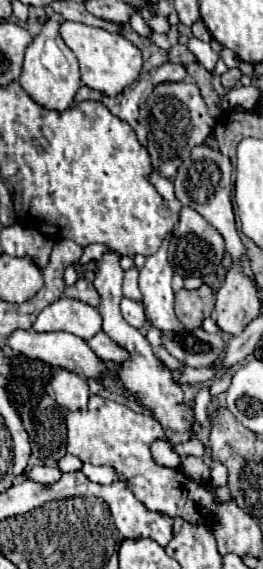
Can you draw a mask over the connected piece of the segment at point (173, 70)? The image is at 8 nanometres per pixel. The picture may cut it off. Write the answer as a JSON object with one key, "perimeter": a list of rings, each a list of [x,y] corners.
{"perimeter":[[[165,63],[157,69],[157,73],[153,75],[153,85],[161,85],[165,81],[183,81],[187,77],[185,67],[183,65],[173,65],[173,63]]]}

